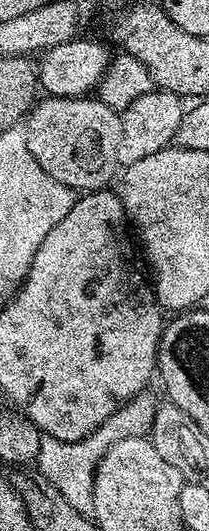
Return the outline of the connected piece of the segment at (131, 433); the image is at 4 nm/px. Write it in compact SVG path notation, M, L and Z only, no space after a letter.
M145 391L138 393L126 405L114 411L92 435L81 441L60 441L54 437L42 436L36 468L40 469L44 477L51 479L55 487L59 487L63 499L67 499L71 507L85 511L92 506L93 475L97 472L97 465L103 454L116 441L128 437L145 437L150 432L158 402L152 401L147 394Z

